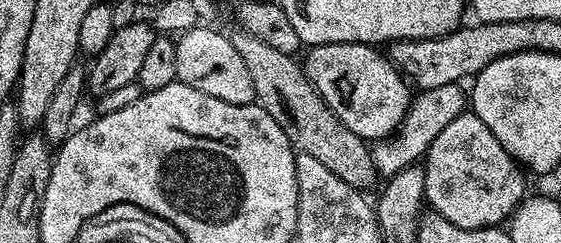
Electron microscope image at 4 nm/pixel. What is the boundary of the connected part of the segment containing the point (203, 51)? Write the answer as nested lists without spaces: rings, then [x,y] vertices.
[[[202,28],[188,29],[177,38],[174,56],[177,80],[183,81],[188,87],[196,87],[196,91],[204,91],[204,95],[212,95],[212,99],[224,99],[224,103],[251,104],[255,100],[252,78],[244,65],[244,60],[236,53],[229,36],[226,33],[217,33],[214,29]]]

